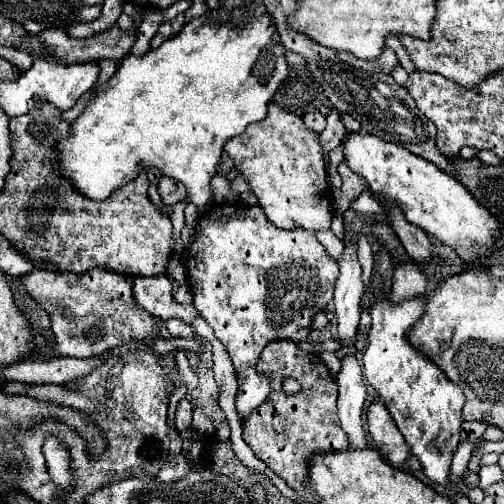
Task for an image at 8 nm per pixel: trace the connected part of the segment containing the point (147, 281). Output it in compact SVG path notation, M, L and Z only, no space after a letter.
M135 276L133 278L133 296L135 302L153 314L155 318L169 320L181 318L183 322L191 324L193 318L199 316L193 304L175 304L171 298L171 282L167 276Z

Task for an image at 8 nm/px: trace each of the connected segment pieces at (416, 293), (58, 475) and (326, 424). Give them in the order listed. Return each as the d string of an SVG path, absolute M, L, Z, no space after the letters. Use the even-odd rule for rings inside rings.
M399 264L393 272L393 286L387 294L387 300L393 304L401 304L409 298L425 296L427 280L417 264Z
M49 436L45 446L43 446L43 454L47 460L47 468L51 478L63 488L69 490L71 484L71 470L69 470L69 454L67 450L57 442L57 438Z
M275 340L265 346L265 352L261 352L257 360L257 372L271 378L271 394L243 422L243 440L251 446L253 454L293 490L303 490L309 478L309 456L315 452L339 452L349 448L347 436L339 426L335 378L315 354L303 352L293 340ZM287 376L301 384L301 390L295 396L287 396L281 390L281 382Z

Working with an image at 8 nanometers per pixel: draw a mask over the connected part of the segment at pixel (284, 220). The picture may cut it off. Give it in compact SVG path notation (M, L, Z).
M271 102L267 116L249 124L243 138L229 138L223 150L235 162L239 174L247 180L251 194L257 196L259 206L271 224L283 230L305 228L317 232L329 228L333 208L319 134L307 130L299 116Z

